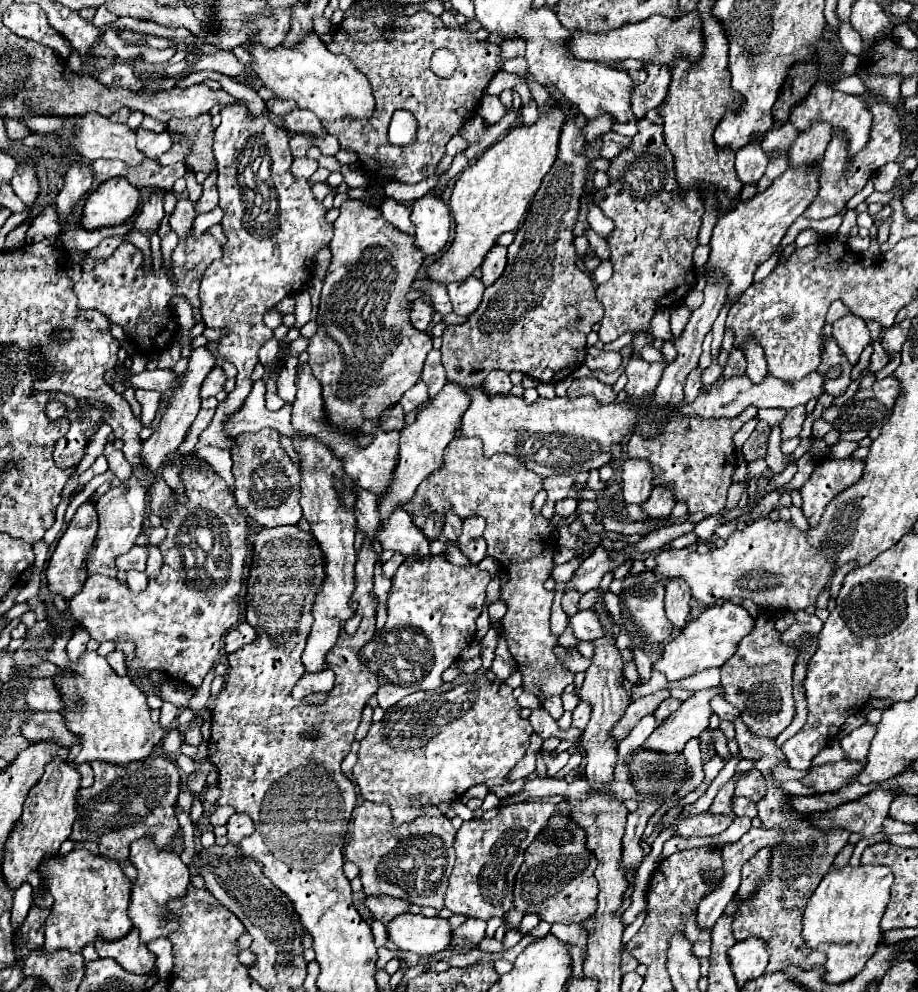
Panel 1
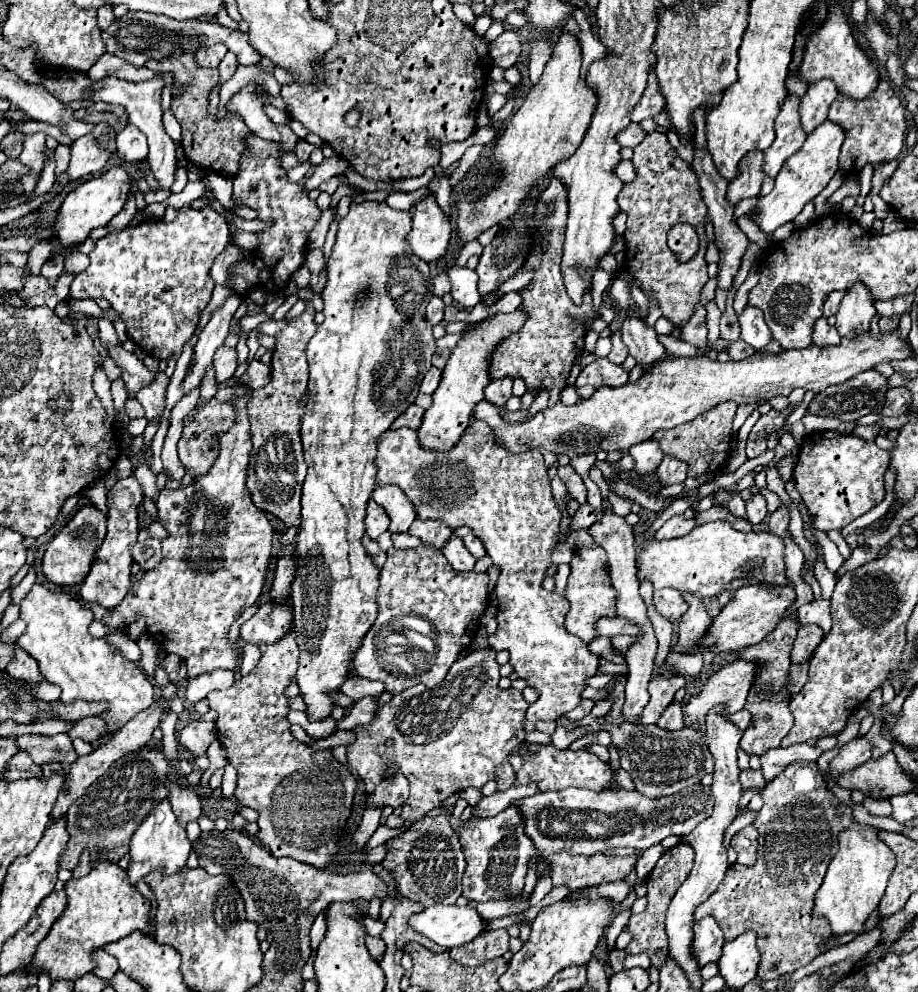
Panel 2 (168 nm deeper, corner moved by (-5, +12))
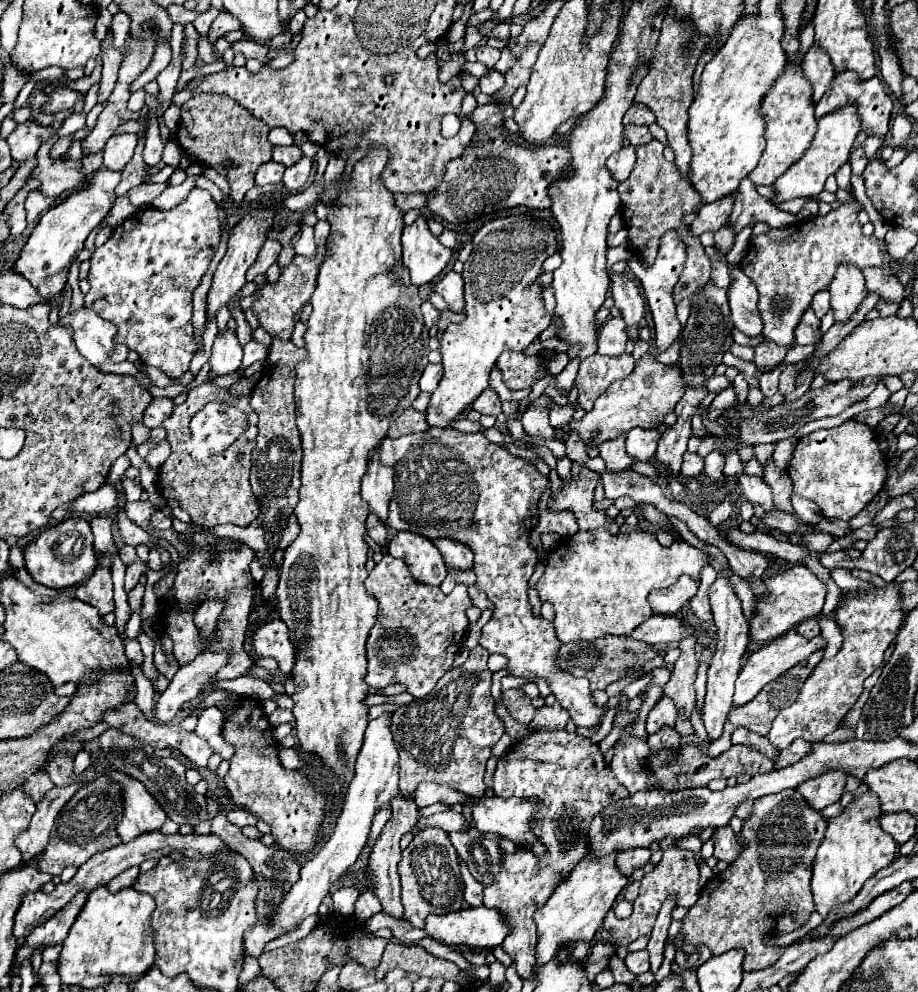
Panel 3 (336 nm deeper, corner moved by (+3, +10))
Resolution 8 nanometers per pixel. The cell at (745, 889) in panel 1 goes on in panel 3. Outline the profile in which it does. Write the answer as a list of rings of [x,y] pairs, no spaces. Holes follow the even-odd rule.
[[[727,826],[727,828],[715,828],[711,840],[713,840],[713,846],[715,846],[713,856],[717,860],[733,862],[737,858],[737,854],[739,854],[741,848],[739,848],[739,842],[737,842],[735,832],[731,830],[731,826]]]

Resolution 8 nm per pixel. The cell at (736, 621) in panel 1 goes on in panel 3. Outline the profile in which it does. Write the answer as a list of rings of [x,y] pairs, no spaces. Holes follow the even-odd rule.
[[[797,564],[789,570],[785,570],[783,574],[765,580],[765,584],[769,588],[769,594],[763,600],[757,600],[757,616],[751,618],[751,624],[749,624],[751,638],[761,644],[783,636],[783,632],[791,630],[797,622],[801,622],[805,618],[819,616],[819,612],[825,604],[827,586],[805,564]]]

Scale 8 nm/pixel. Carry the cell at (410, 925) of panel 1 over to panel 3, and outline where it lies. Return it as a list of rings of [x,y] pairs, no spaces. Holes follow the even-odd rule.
[[[485,906],[465,908],[459,912],[449,912],[445,916],[429,916],[425,930],[429,936],[433,936],[439,942],[467,944],[471,948],[497,948],[503,944],[505,936],[511,934],[511,926],[505,922],[503,914],[497,908],[485,908]]]

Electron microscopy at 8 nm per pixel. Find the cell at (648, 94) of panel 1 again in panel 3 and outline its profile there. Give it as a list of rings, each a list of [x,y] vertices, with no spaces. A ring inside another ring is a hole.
[[[637,104],[637,106],[631,106],[623,118],[625,124],[653,124],[655,122],[655,116],[649,108],[643,108],[643,104]]]

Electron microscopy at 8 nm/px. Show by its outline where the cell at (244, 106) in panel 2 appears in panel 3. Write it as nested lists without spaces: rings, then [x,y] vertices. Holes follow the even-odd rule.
[[[275,146],[273,160],[281,162],[283,166],[293,166],[303,158],[303,152],[297,146]]]

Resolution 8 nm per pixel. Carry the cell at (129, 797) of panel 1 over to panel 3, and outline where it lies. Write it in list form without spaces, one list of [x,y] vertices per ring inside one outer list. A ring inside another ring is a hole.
[[[99,774],[99,780],[95,780],[95,784],[87,784],[79,788],[73,794],[73,798],[61,808],[57,816],[57,824],[51,832],[51,842],[43,852],[43,856],[39,856],[37,868],[41,872],[59,876],[65,866],[69,864],[83,866],[93,854],[121,844],[115,832],[115,826],[119,824],[119,816],[123,812],[121,806],[123,800],[119,796],[119,786],[113,786],[105,774]]]

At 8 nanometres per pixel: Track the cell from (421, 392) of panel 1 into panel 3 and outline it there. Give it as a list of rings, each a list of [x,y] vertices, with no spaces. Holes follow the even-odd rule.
[[[429,364],[419,380],[419,386],[421,386],[421,392],[433,392],[439,384],[443,376],[443,366],[441,364]]]

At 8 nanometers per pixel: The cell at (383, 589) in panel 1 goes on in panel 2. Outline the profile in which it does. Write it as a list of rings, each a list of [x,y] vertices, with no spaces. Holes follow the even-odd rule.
[[[369,500],[367,504],[367,516],[365,516],[365,532],[369,538],[379,538],[389,528],[387,514],[383,514],[383,508]]]

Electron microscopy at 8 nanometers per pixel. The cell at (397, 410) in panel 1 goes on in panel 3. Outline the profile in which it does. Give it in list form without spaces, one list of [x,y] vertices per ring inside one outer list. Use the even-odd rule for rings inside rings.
[[[407,408],[407,412],[403,412],[389,428],[387,436],[389,438],[399,438],[405,434],[413,434],[413,432],[425,432],[429,428],[425,414],[417,412],[415,408]]]

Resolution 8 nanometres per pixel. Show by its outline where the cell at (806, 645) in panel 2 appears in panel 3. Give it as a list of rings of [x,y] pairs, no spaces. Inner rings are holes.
[[[807,618],[803,620],[799,626],[797,626],[797,632],[805,638],[813,638],[813,636],[819,636],[821,634],[821,626],[819,626],[819,620],[817,618]]]

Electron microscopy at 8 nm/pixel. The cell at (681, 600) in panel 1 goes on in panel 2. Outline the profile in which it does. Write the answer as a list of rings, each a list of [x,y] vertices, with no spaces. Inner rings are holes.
[[[681,592],[683,598],[689,604],[689,610],[681,616],[679,622],[679,642],[677,646],[673,646],[675,652],[689,652],[695,648],[695,642],[699,642],[699,634],[703,634],[703,630],[707,630],[707,626],[711,624],[711,618],[701,602],[701,598],[697,598],[691,592]]]

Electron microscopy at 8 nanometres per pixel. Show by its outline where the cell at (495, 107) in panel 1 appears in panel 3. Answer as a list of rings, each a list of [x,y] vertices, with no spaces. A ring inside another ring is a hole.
[[[489,68],[489,72],[479,78],[479,82],[481,82],[481,92],[491,96],[495,90],[503,88],[503,74],[495,68]]]

